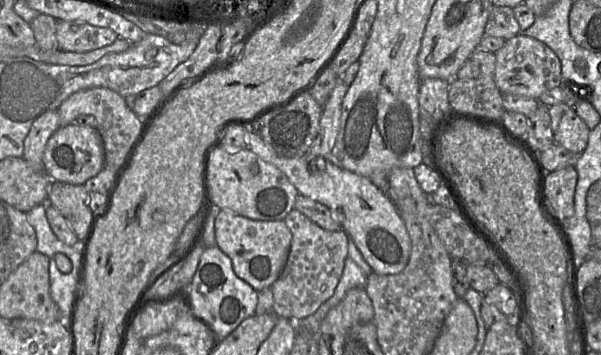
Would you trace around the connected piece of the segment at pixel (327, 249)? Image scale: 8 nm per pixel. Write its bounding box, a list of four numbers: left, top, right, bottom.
[271,208,348,323]

